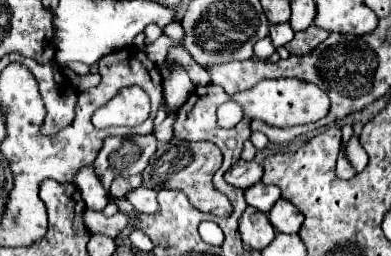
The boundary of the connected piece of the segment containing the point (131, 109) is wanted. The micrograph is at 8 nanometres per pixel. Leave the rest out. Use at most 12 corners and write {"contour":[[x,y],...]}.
{"contour":[[139,86],[125,87],[93,114],[95,128],[137,126],[151,103]]}

